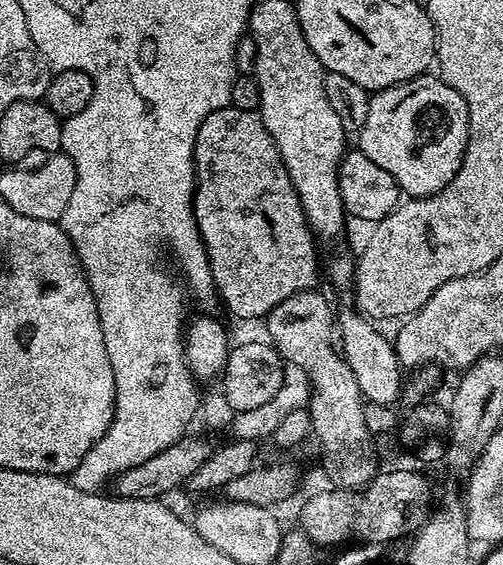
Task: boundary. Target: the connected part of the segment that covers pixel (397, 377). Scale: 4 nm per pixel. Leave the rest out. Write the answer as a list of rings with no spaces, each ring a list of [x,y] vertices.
[[[351,309],[345,310],[343,314],[340,312],[337,317],[337,341],[343,359],[349,363],[353,379],[357,379],[357,387],[363,393],[364,402],[394,406],[395,400],[401,397],[405,389],[405,370],[399,364],[392,338],[375,329],[376,322],[372,318]]]

